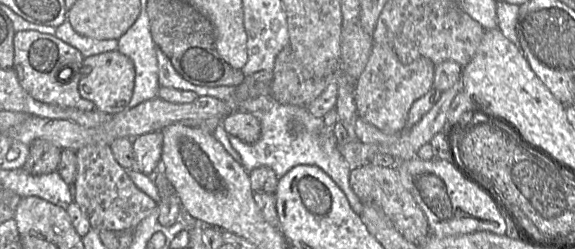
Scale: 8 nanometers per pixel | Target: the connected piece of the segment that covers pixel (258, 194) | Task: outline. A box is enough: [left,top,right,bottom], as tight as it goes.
[249,166,279,225]

